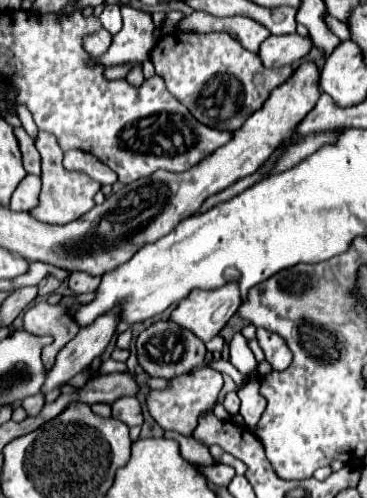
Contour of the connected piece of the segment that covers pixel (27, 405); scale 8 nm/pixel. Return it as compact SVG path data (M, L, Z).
M40 393L40 395L32 395L32 397L24 399L24 401L22 401L22 407L26 409L26 413L28 413L30 417L34 417L34 415L40 413L40 409L44 407L44 403L46 403L46 399L44 399L44 395Z

